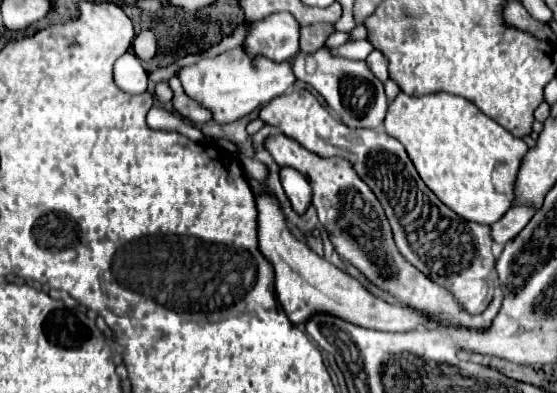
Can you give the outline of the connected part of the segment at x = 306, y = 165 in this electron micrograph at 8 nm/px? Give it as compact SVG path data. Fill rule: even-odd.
M275 134L265 138L263 146L279 166L291 166L307 176L307 180L313 186L313 206L317 208L323 228L329 232L335 250L339 252L341 258L357 266L371 282L393 294L399 302L429 312L439 324L461 324L467 328L487 328L491 324L493 316L501 308L503 294L497 290L489 308L477 316L469 316L467 312L463 312L455 302L455 298L445 288L431 282L425 274L421 274L399 254L393 242L391 226L387 222L387 216L379 200L371 192L371 188L365 186L365 182L357 176L357 172L353 172L353 164L349 160L341 156L321 158L305 150L301 144L297 144L285 134Z

